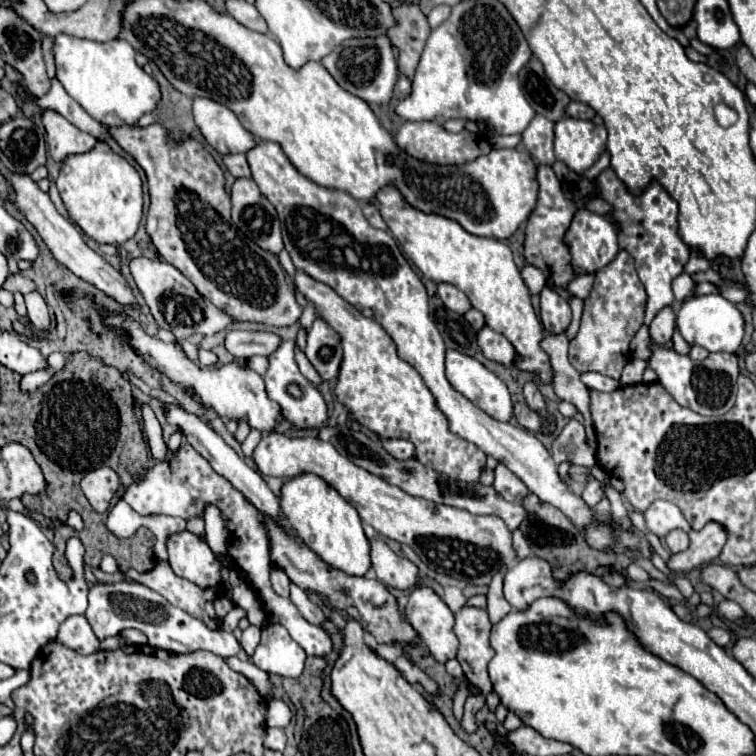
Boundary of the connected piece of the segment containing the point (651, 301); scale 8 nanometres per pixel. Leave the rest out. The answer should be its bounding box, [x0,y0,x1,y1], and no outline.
[594,167,690,325]

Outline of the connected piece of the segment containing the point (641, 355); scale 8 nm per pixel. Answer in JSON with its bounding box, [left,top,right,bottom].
[630,325,650,359]

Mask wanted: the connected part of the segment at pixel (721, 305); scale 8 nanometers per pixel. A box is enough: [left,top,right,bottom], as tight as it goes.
[676,295,744,353]

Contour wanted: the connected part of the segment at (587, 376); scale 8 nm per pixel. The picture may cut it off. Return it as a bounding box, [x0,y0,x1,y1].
[580,371,620,391]

